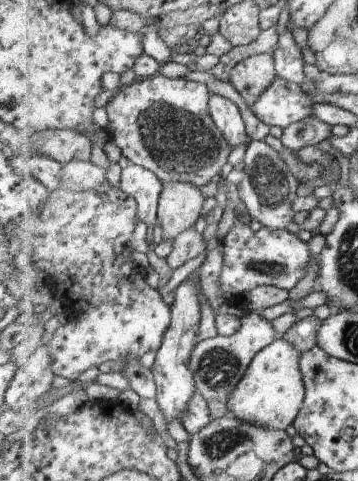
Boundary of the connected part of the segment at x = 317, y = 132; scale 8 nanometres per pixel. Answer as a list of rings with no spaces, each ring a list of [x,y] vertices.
[[[306,117],[283,129],[279,140],[283,147],[296,153],[302,148],[314,146],[325,140],[330,135],[330,127],[314,117]]]

